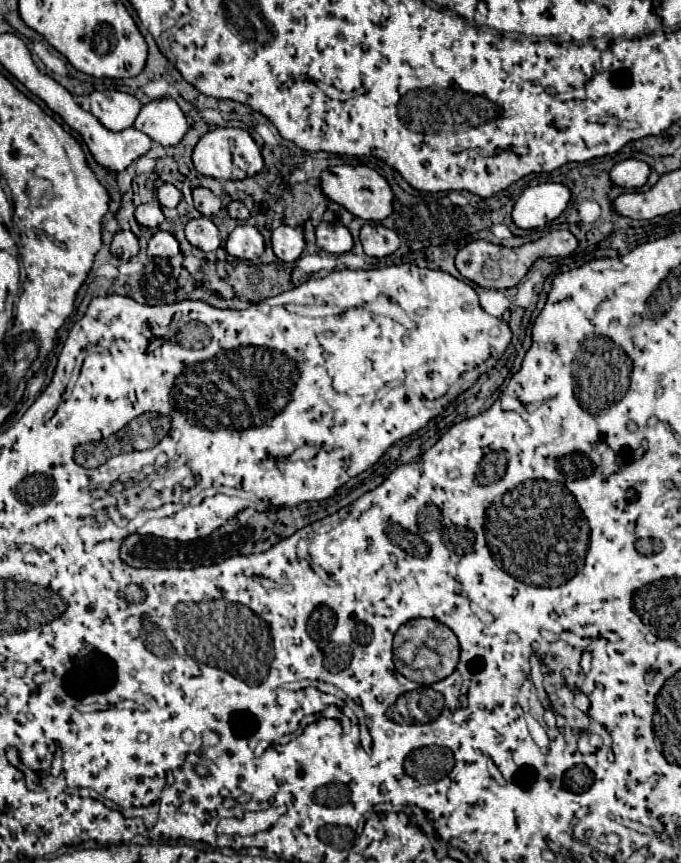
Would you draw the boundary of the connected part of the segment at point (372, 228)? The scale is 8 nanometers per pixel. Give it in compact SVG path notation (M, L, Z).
M363 225L359 239L369 257L387 257L399 249L397 233L383 225Z

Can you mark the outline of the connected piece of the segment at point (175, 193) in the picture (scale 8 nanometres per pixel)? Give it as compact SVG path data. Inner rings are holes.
M165 183L157 189L157 199L163 207L177 207L179 201L181 201L181 191L177 187Z

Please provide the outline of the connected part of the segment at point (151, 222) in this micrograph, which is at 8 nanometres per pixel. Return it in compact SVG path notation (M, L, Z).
M151 201L151 203L145 203L145 205L139 205L135 209L135 219L139 225L145 225L149 229L157 229L165 217L161 213L161 205L157 201Z

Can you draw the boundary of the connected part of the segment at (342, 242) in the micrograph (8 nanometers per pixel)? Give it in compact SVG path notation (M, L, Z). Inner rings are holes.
M319 223L317 225L317 247L321 247L327 253L347 253L353 247L353 237L347 227L333 225L333 223Z

